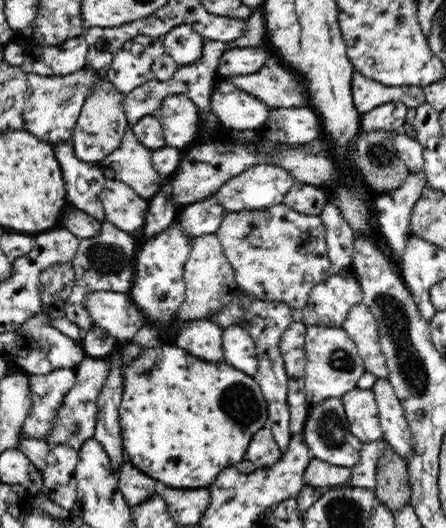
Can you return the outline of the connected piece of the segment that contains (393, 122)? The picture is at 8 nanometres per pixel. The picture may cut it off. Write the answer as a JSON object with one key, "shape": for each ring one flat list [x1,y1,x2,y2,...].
{"shape":[[387,102,359,116,361,132,393,131,401,133,408,108,402,102]]}

